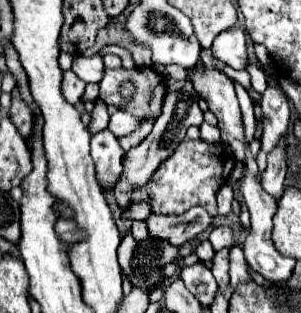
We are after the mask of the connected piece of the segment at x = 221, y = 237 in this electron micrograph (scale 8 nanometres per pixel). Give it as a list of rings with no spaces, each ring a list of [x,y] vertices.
[[[216,226],[212,232],[210,232],[210,238],[208,238],[214,246],[214,250],[222,250],[224,246],[232,246],[234,244],[234,238],[232,238],[232,230],[228,226]]]

